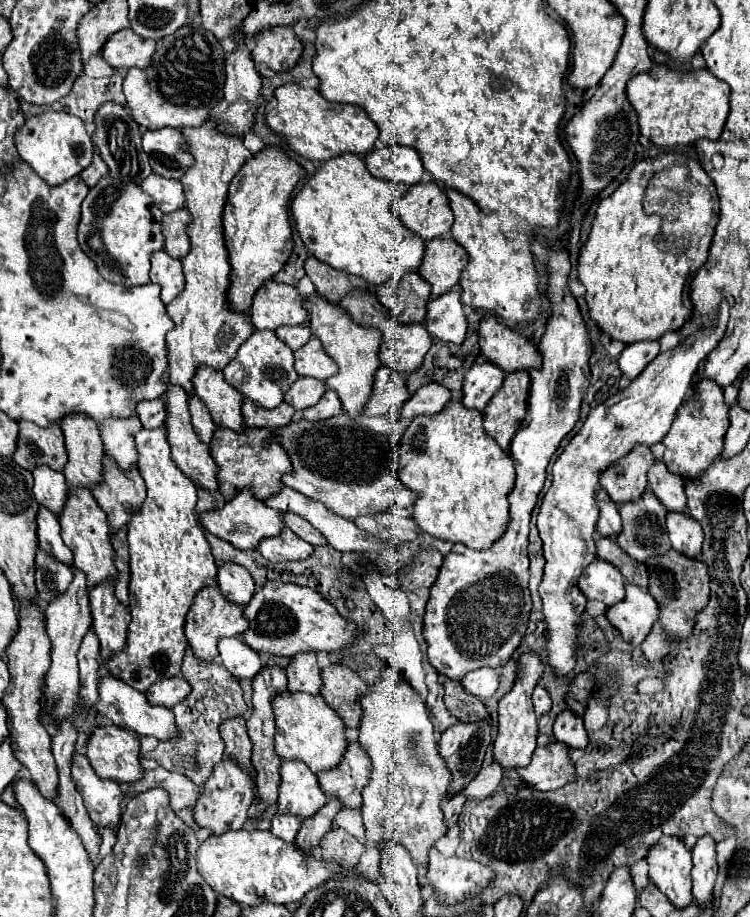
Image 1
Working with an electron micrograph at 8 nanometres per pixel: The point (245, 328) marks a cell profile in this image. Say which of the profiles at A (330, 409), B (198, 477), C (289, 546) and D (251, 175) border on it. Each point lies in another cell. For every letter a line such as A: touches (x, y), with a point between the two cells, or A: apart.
A: apart
B: touches (180, 387)
C: apart
D: touches (226, 245)

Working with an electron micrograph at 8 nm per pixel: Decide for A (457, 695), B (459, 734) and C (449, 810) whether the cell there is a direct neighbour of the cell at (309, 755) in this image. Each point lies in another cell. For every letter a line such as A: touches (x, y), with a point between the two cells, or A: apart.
A: apart
B: apart
C: apart

